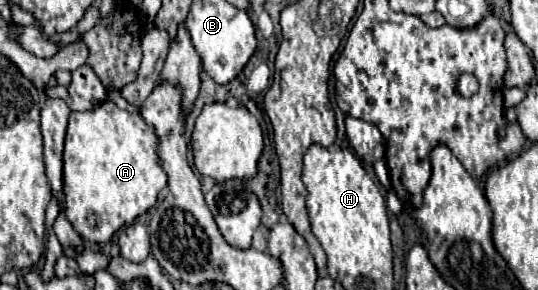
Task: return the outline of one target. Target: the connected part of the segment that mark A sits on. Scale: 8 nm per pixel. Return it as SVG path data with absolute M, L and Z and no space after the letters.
M104 100L94 110L72 112L66 142L64 142L64 214L72 228L88 242L108 242L116 230L132 224L140 214L152 208L158 200L158 192L166 186L168 176L162 170L158 158L158 136L140 114L120 110L114 102Z

